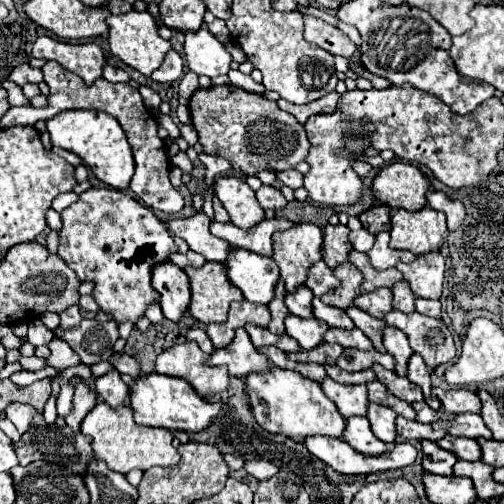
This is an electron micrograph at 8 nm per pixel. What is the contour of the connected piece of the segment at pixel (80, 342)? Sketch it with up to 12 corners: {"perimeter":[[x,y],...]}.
{"perimeter":[[85,317],[55,329],[85,365],[107,361],[119,339],[117,323]]}

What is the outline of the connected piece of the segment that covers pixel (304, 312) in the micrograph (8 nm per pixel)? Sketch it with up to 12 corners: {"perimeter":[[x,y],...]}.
{"perimeter":[[297,287],[285,295],[293,315],[313,317],[309,287]]}

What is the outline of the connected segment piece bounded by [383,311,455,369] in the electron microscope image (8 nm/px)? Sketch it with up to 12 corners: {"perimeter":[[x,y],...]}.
{"perimeter":[[389,311],[383,319],[407,335],[429,369],[455,359],[441,319]]}

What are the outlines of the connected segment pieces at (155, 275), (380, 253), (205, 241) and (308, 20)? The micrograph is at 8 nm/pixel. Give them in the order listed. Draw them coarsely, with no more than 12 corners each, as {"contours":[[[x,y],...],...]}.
{"contours":[[[171,261],[151,267],[163,315],[179,321],[189,307],[189,281]],[[389,233],[375,235],[367,255],[373,269],[385,271],[399,261],[389,247]],[[201,211],[167,221],[191,251],[221,263],[231,247],[211,235],[211,219]],[[305,19],[305,39],[331,55],[353,57],[357,47],[323,19]]]}

